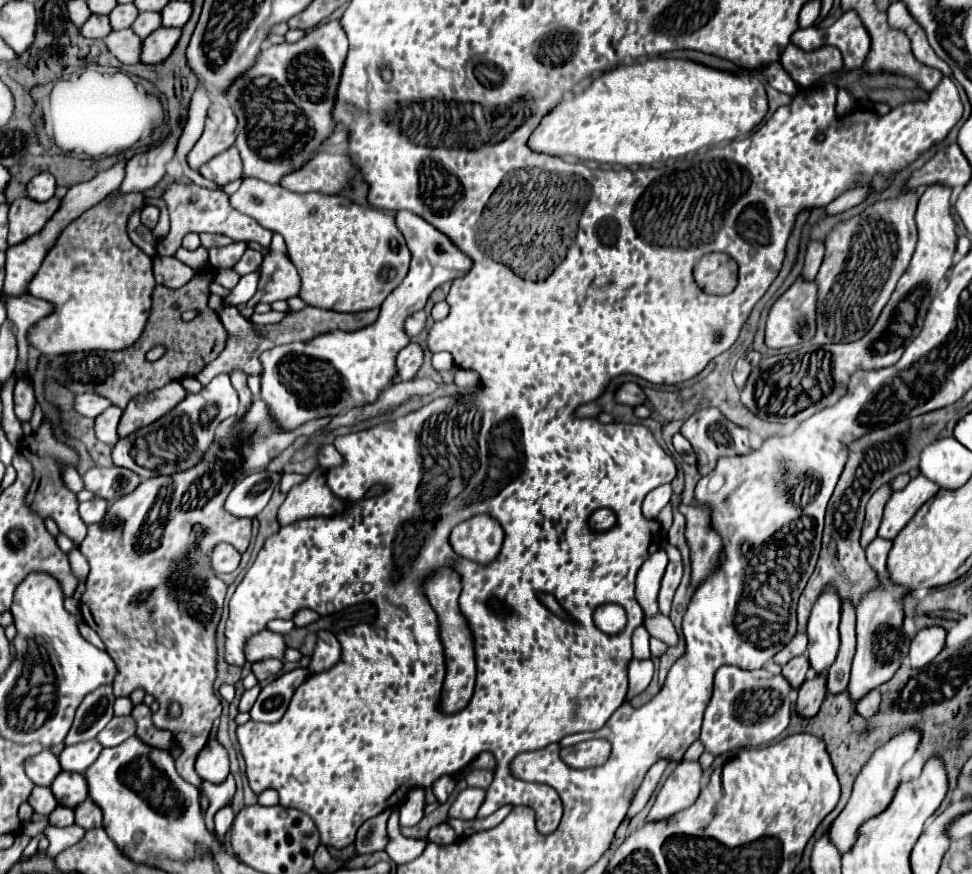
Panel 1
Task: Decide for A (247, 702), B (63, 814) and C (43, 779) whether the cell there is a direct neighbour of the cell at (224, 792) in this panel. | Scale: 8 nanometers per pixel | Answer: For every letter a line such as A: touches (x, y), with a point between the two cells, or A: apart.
A: apart
B: apart
C: apart

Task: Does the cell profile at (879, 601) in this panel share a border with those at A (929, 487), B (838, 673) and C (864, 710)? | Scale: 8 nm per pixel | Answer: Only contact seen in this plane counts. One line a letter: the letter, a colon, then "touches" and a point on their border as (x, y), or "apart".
A: touches (884, 538)
B: touches (855, 649)
C: touches (865, 694)

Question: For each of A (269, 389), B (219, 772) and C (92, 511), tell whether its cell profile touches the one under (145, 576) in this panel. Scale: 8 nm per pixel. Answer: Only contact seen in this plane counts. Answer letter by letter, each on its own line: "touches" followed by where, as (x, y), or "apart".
A: touches (289, 430)
B: touches (197, 759)
C: touches (103, 518)

